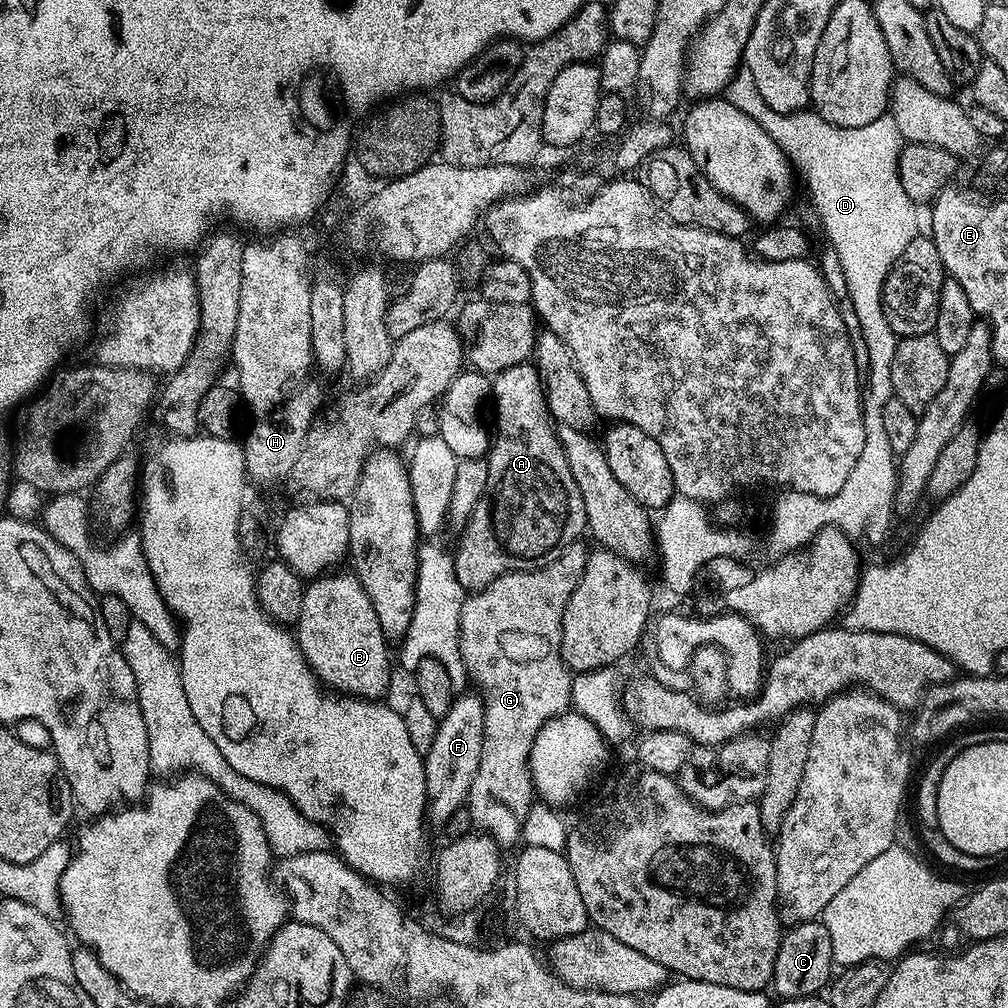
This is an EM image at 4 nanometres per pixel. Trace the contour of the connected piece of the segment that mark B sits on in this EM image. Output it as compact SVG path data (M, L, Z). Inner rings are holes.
M340 570L307 581L300 617L294 625L296 644L325 689L336 694L380 700L387 697L384 695L392 684L394 660L388 657L390 641L355 571L336 571Z

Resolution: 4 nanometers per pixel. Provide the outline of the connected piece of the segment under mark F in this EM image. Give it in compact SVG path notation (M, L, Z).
M457 695L450 710L440 720L438 734L434 734L434 746L423 753L426 770L426 794L428 795L427 819L443 826L454 810L465 807L474 774L478 774L478 762L482 762L484 741L484 701L479 695Z

